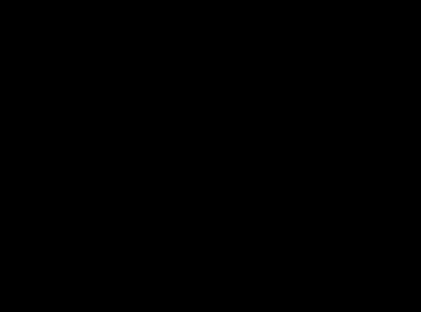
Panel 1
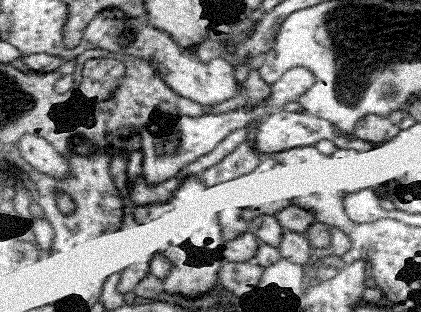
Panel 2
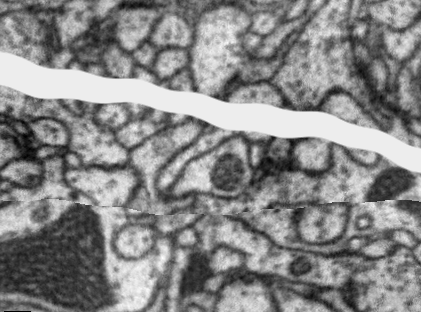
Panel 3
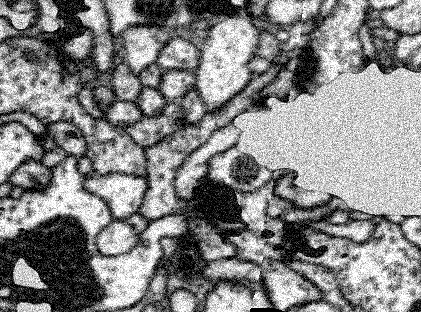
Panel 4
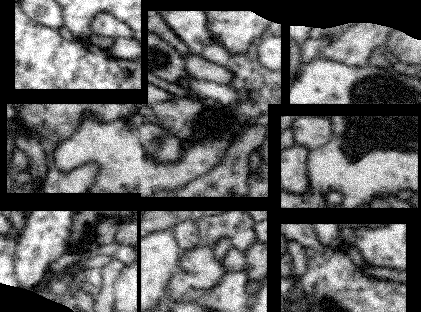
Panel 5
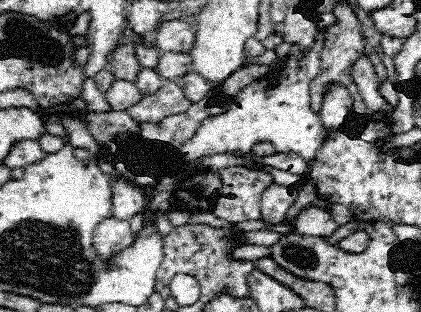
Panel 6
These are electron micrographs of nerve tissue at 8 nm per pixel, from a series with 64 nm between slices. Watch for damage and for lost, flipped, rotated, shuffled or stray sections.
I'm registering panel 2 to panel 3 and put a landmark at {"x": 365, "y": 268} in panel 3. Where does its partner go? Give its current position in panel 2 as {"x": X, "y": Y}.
{"x": 65, "y": 40}

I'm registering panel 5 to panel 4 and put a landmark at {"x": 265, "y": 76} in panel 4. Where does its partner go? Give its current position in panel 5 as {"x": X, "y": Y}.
{"x": 120, "y": 239}

